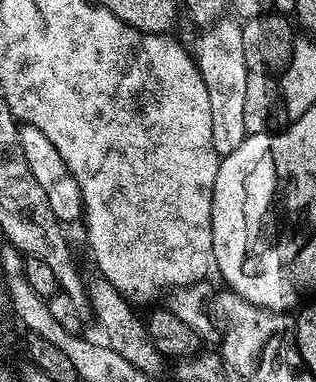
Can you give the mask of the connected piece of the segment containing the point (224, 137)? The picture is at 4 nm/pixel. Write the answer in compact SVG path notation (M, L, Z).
M221 18L209 25L198 40L196 63L208 90L208 103L212 105L212 146L219 157L232 154L240 142L247 138L244 130L244 94L248 86L250 69L244 58L242 24L234 18Z

